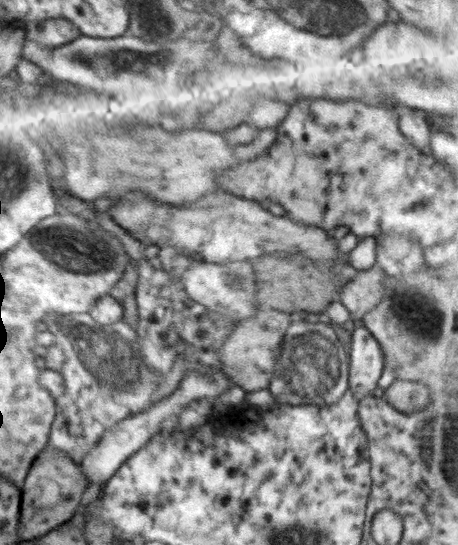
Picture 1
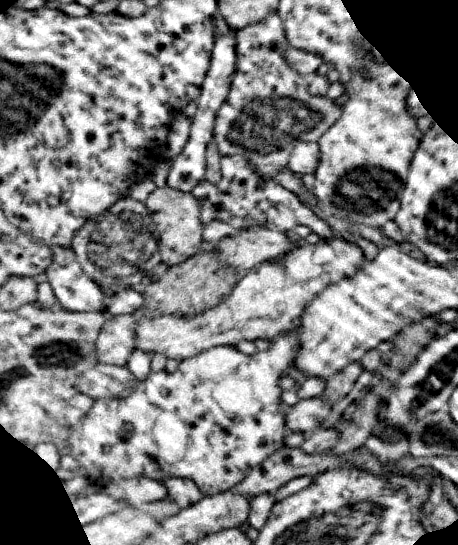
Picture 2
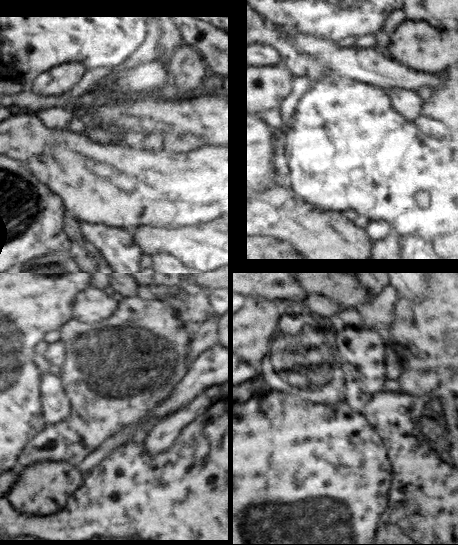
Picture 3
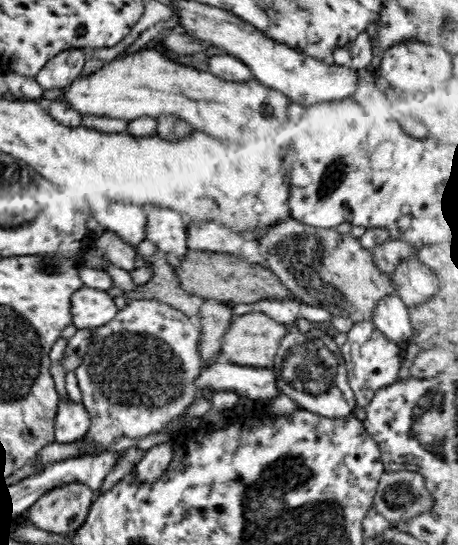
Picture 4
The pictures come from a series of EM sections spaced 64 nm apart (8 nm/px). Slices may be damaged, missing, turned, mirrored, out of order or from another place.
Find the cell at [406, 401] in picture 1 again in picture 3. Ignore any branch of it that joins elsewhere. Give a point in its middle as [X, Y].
[416, 383]

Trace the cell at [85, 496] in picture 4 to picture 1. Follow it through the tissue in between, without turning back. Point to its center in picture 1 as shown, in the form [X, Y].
[55, 482]

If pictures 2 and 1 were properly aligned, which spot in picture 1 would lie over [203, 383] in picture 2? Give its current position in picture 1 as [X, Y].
[326, 201]

